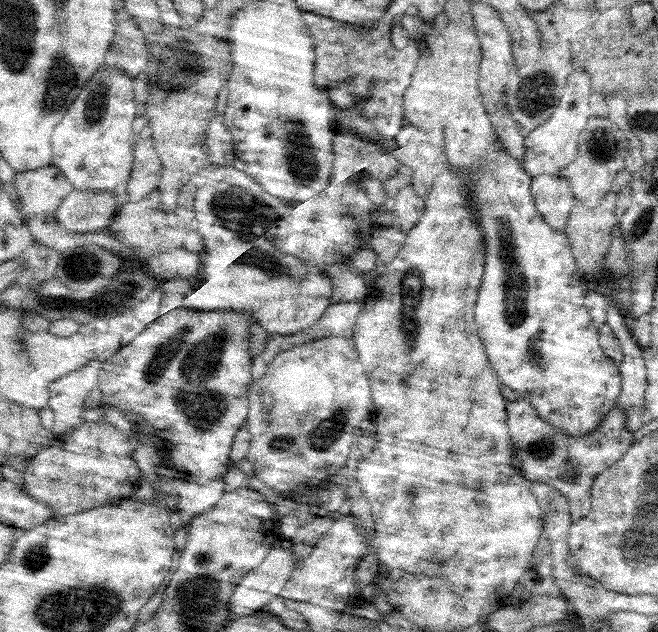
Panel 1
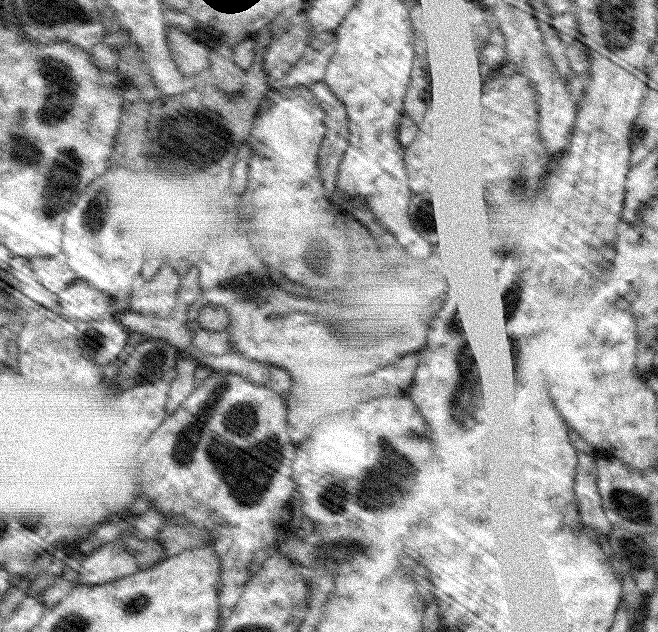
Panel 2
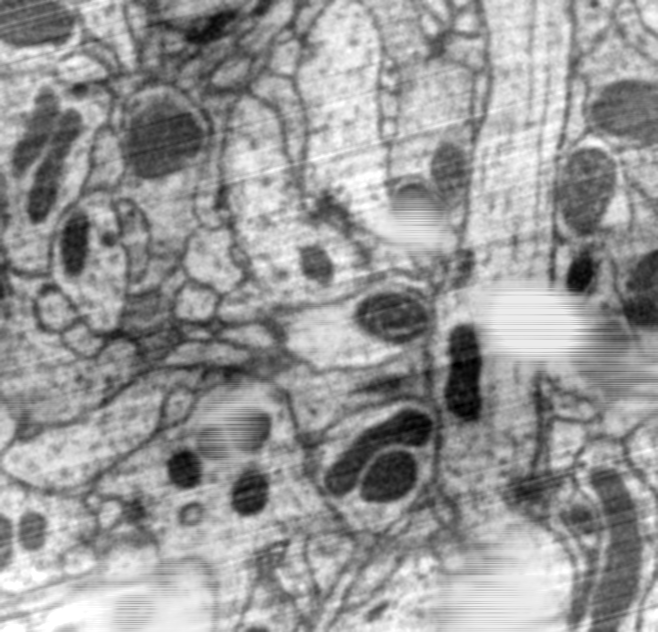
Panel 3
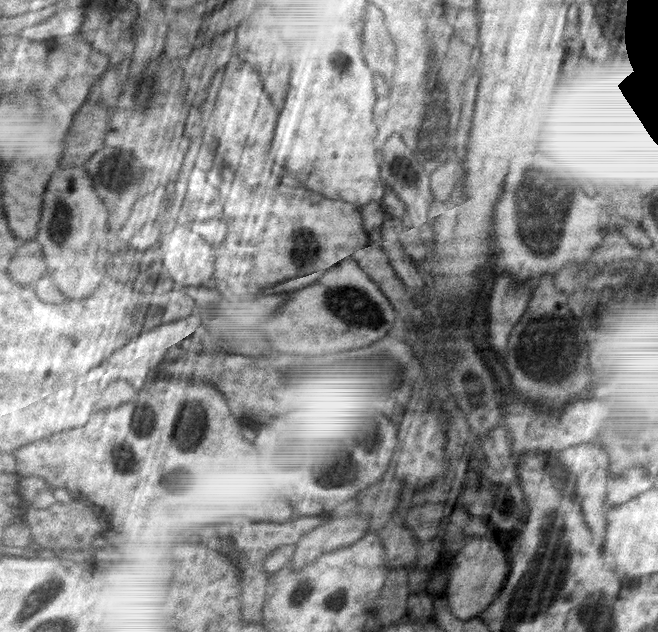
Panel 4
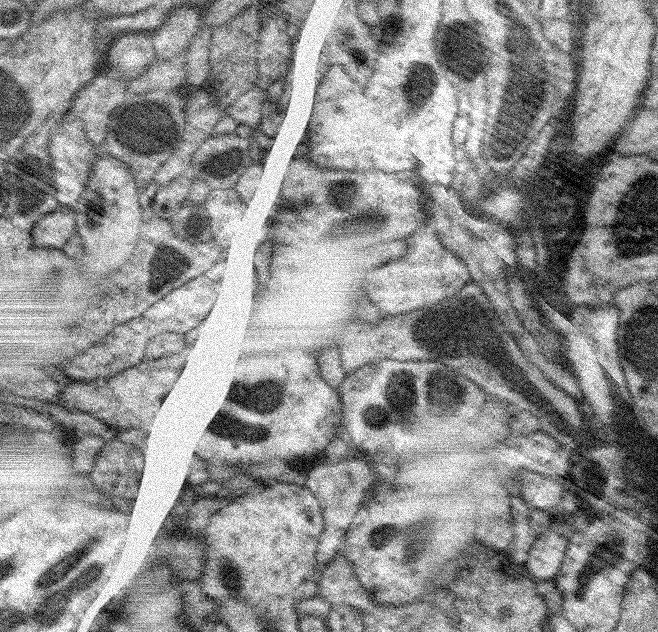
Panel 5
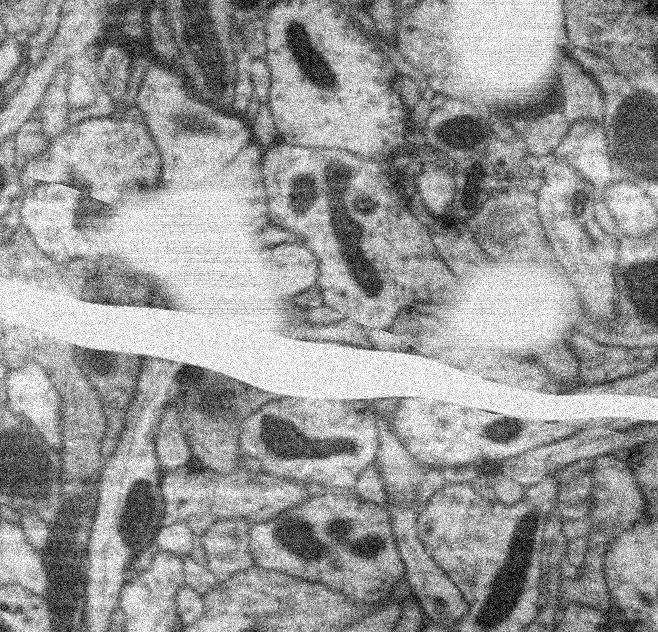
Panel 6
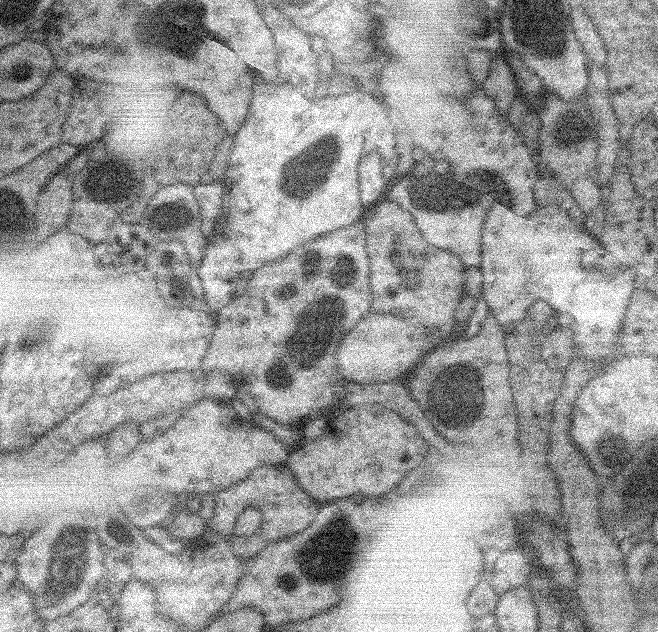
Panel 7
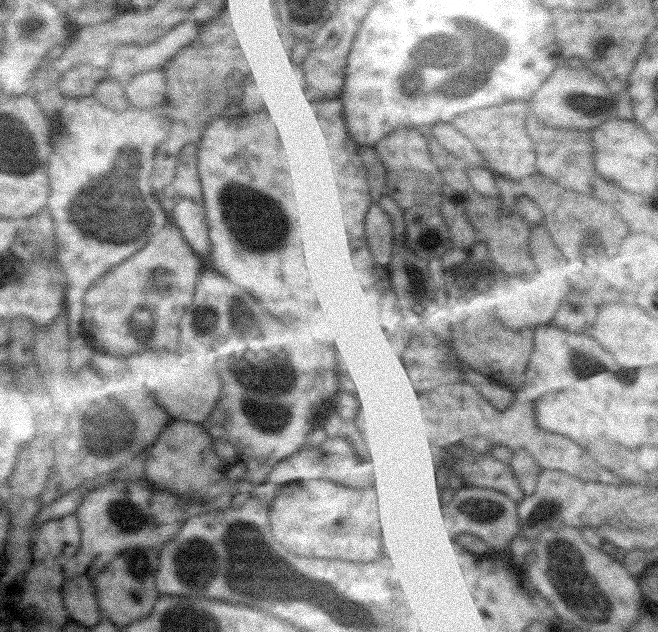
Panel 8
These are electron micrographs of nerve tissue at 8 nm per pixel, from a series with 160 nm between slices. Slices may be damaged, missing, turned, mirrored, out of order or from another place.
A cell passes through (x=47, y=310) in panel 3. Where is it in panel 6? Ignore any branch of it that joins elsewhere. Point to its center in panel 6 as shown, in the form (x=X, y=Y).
(x=635, y=214)

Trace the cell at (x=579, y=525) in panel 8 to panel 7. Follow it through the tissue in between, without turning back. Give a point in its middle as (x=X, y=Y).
(x=190, y=588)

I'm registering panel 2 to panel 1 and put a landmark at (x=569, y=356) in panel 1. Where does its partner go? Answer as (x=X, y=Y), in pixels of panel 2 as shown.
(x=630, y=415)

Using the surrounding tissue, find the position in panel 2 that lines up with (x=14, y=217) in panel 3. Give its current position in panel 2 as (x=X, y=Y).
(x=32, y=211)

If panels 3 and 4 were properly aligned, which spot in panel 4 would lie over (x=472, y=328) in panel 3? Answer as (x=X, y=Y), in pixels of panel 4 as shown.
(x=416, y=321)

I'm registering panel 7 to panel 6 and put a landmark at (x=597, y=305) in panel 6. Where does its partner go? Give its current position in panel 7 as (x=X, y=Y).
(x=43, y=381)

